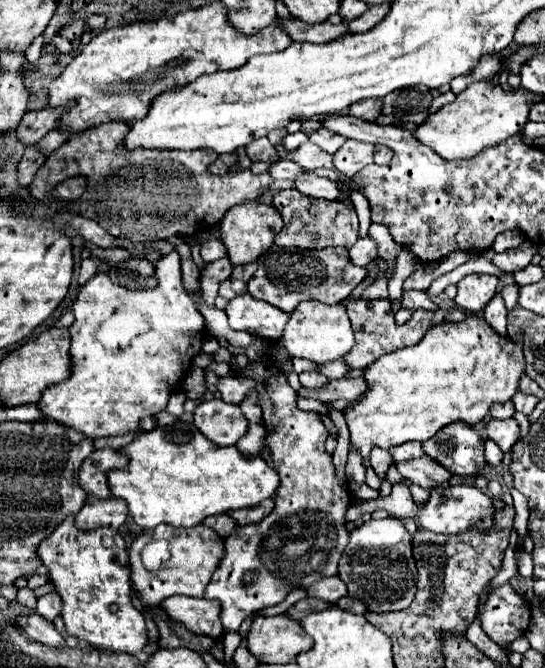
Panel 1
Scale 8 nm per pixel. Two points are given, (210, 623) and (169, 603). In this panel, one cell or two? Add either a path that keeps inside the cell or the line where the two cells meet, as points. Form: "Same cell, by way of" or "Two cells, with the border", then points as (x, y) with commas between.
Same cell, by way of (205, 625), (202, 619), (192, 615)

